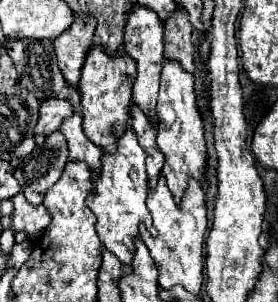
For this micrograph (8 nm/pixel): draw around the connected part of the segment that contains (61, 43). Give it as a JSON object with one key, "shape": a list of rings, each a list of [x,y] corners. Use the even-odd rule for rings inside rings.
{"shape":[[[75,17],[73,25],[53,41],[57,59],[59,59],[59,69],[71,87],[79,85],[79,75],[81,75],[81,67],[85,63],[87,51],[95,45],[93,35],[95,35],[93,19],[83,21]]]}

